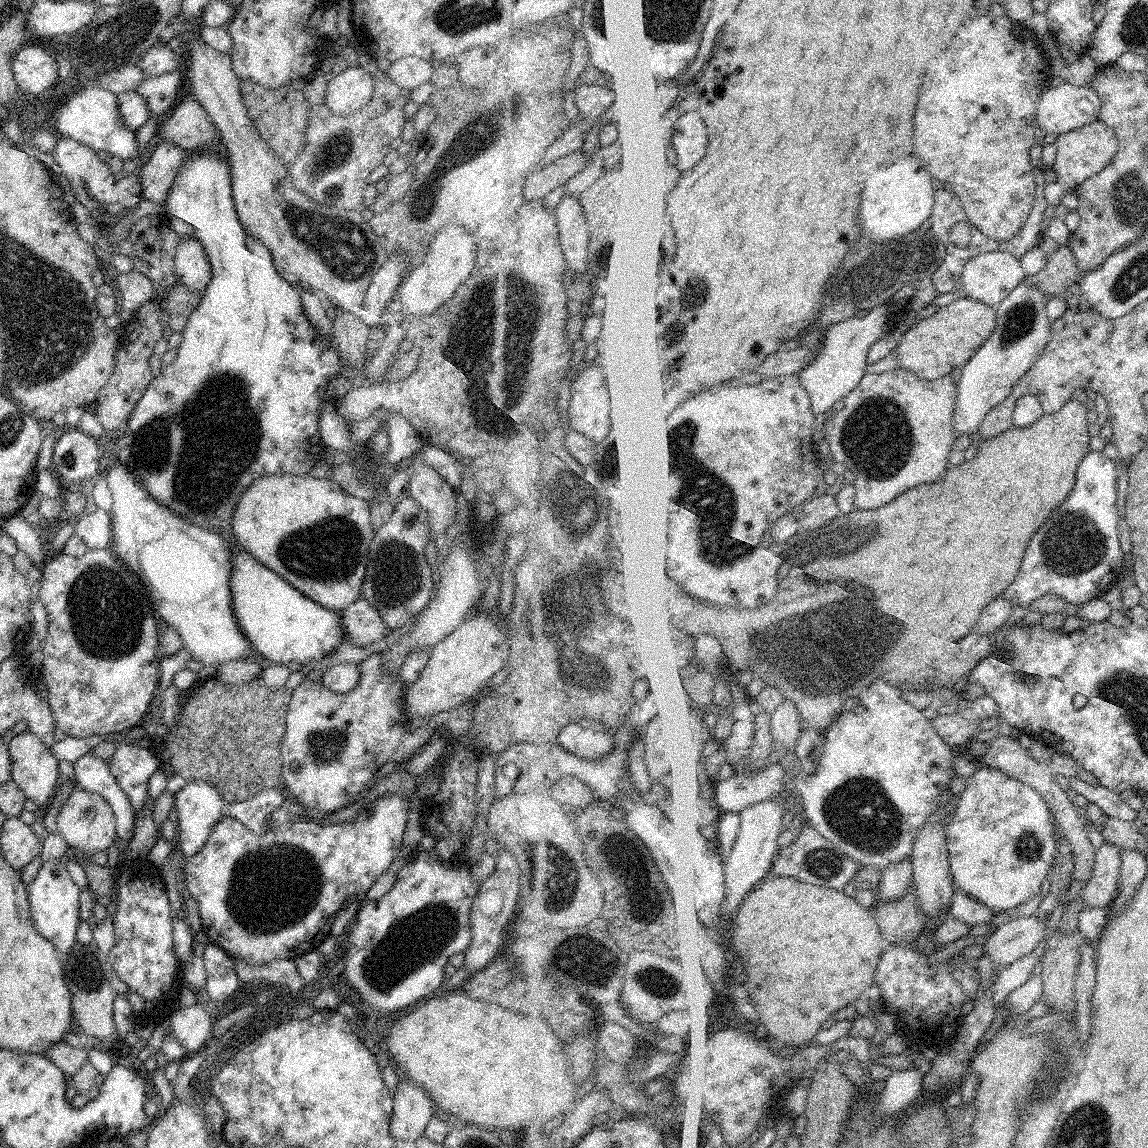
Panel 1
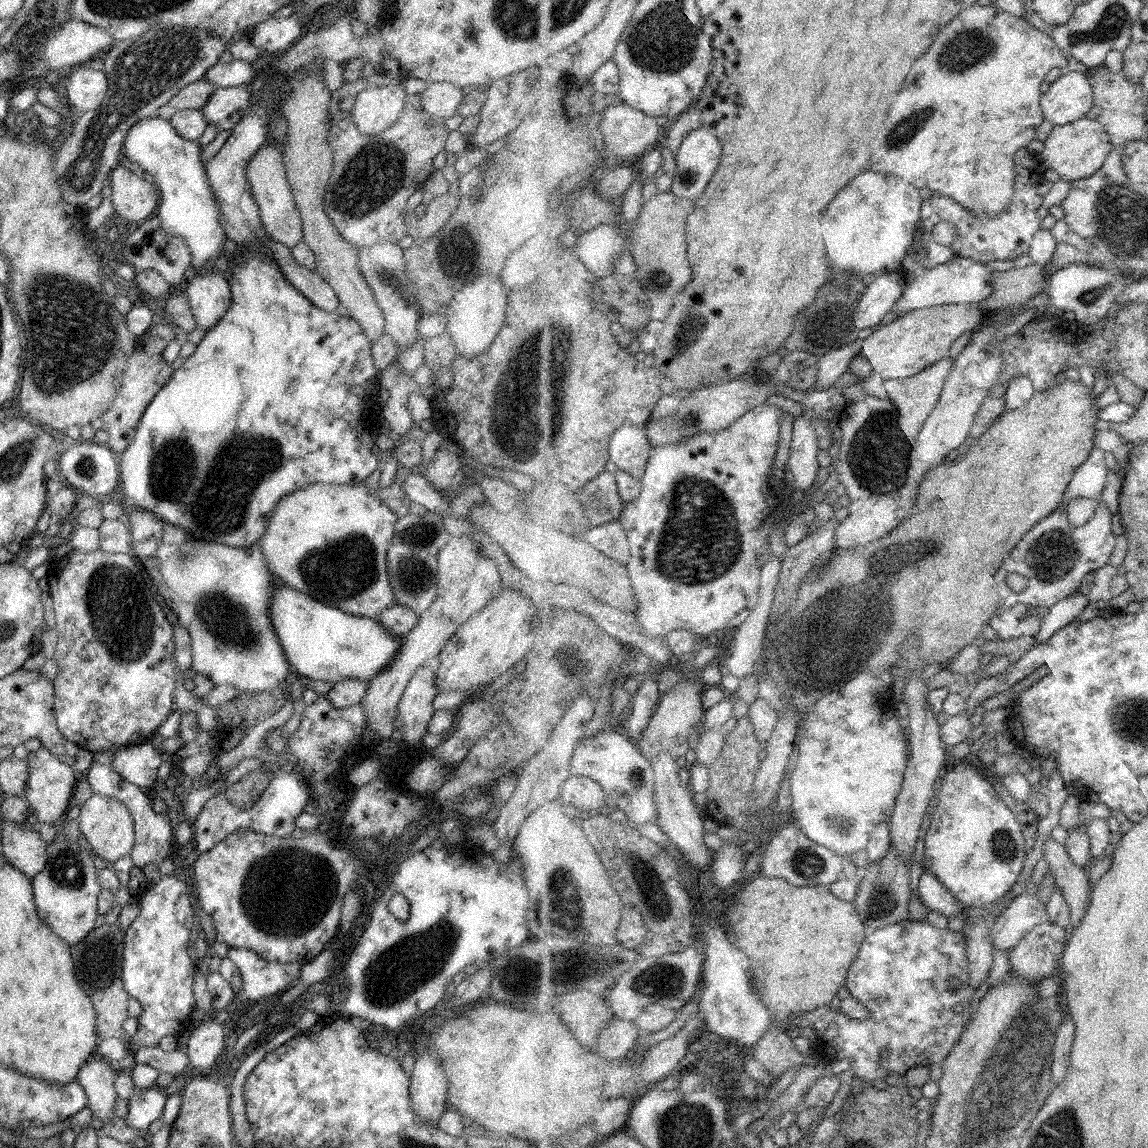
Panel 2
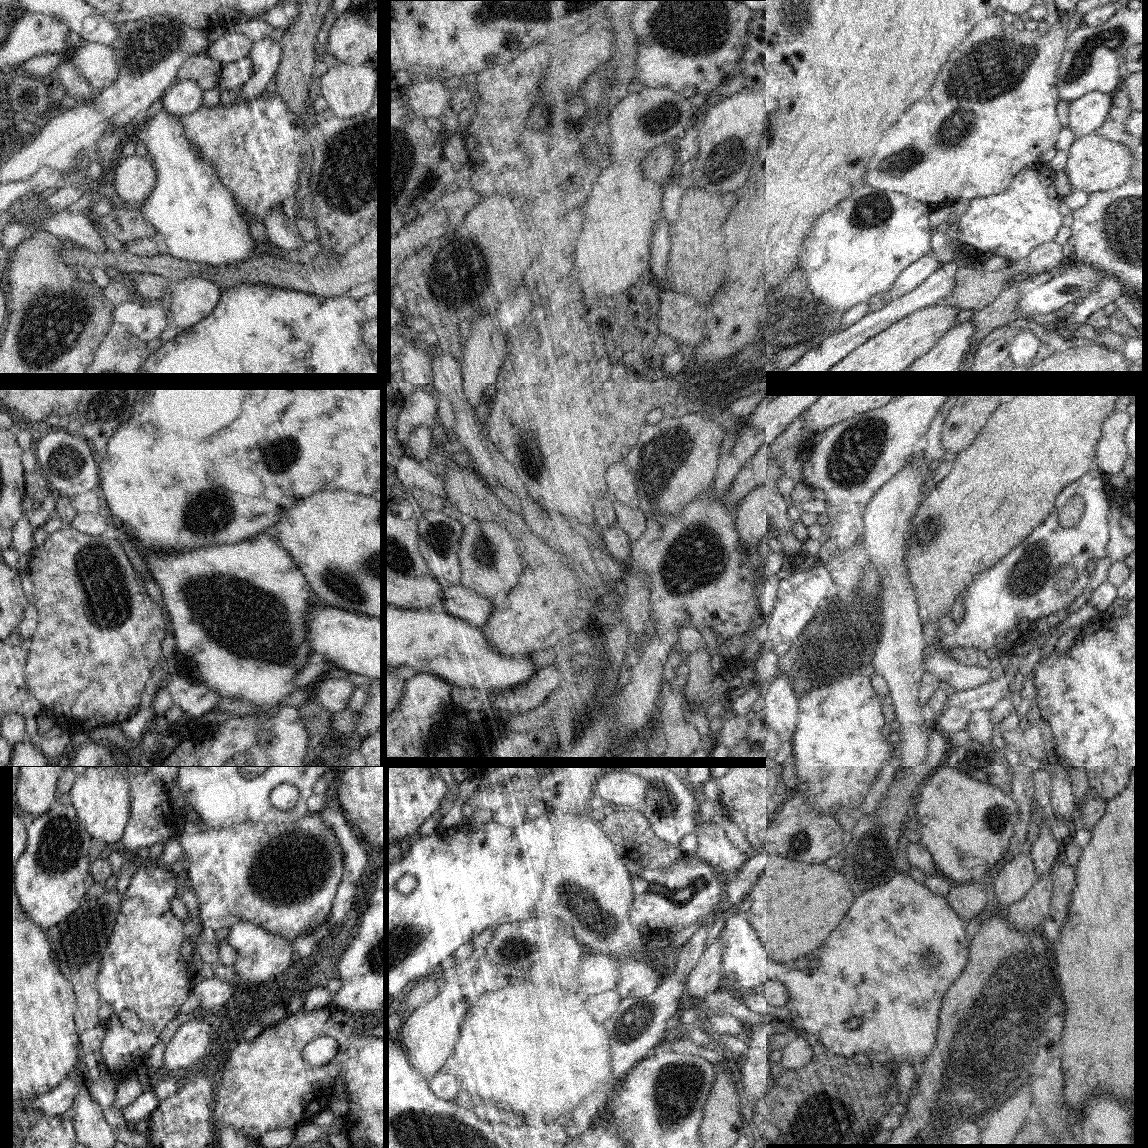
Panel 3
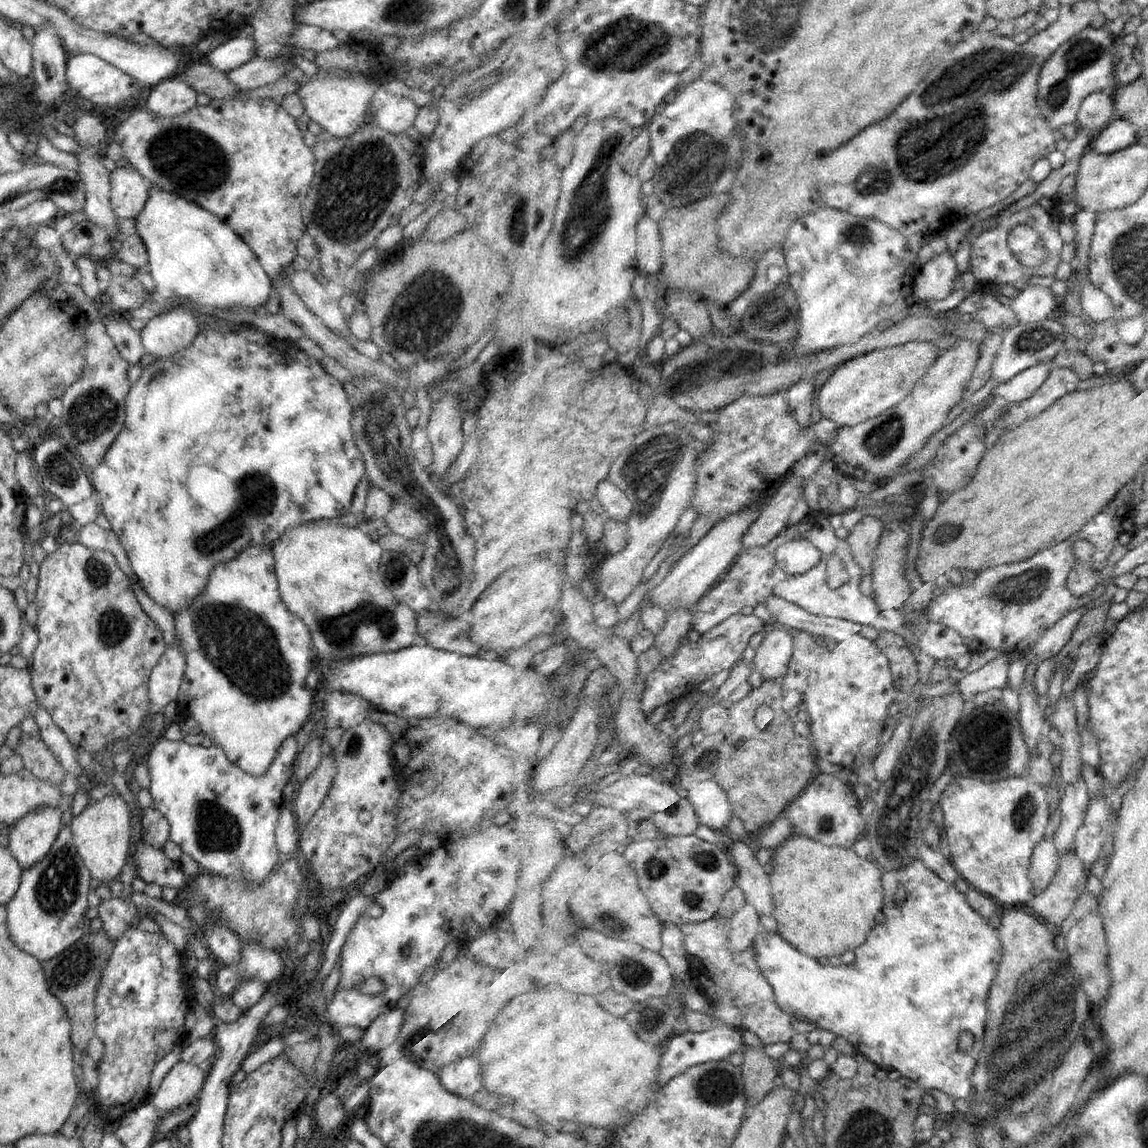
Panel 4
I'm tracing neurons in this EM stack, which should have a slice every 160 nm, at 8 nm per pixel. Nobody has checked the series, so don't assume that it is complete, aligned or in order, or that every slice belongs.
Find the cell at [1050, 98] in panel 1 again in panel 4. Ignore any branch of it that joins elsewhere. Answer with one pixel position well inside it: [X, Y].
[1098, 109]

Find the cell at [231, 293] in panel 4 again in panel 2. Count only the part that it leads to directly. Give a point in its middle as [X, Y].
[186, 206]

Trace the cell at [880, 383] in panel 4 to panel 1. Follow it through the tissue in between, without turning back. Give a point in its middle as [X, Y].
[956, 333]

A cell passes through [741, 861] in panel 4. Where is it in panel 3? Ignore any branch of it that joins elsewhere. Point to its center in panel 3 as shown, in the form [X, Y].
[713, 847]

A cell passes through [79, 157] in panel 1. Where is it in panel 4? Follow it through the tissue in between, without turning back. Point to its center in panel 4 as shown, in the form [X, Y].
[128, 191]

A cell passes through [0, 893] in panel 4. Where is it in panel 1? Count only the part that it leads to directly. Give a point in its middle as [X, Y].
[19, 845]

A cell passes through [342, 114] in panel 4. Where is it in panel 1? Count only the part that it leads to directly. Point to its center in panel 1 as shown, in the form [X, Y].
[349, 90]

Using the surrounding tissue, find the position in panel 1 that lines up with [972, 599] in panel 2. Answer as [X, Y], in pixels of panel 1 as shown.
[972, 577]

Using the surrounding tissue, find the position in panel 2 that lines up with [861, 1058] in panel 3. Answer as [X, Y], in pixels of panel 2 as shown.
[885, 1090]

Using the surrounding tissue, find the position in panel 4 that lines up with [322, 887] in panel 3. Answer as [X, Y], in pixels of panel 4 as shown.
[298, 917]

